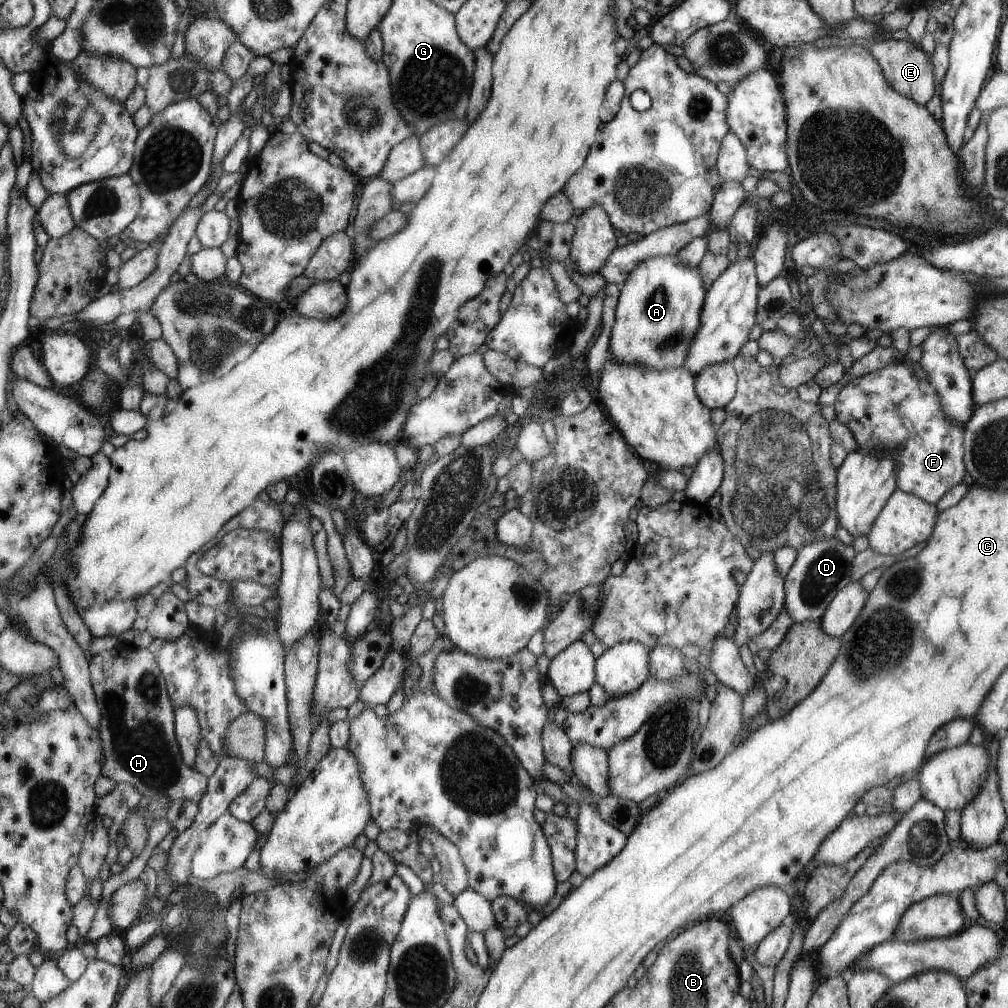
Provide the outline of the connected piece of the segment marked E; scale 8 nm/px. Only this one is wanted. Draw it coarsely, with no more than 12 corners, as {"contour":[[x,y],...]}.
{"contour":[[890,36],[868,46],[890,84],[920,105],[934,96],[928,56]]}

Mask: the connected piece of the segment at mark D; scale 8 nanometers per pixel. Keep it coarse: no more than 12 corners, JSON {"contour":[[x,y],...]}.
{"contour":[[837,536],[797,551],[785,575],[794,622],[818,621],[852,581]]}

